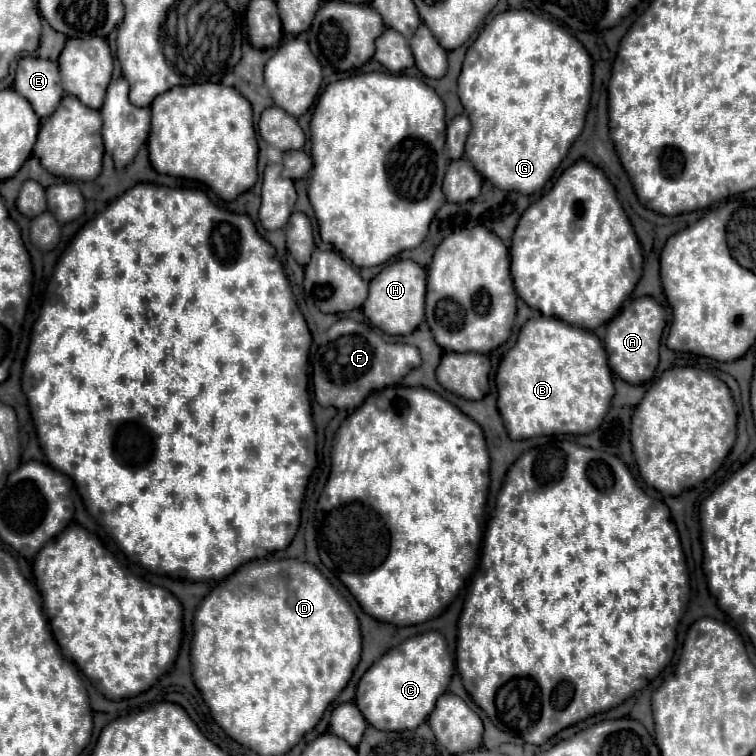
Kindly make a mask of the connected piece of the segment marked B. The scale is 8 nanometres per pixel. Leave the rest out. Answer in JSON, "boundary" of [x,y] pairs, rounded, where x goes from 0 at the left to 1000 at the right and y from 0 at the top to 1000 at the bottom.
{"boundary":[[[737,421],[700,423],[657,489],[660,545],[676,582],[724,574],[779,574],[800,553],[813,521],[803,468],[790,444]]]}

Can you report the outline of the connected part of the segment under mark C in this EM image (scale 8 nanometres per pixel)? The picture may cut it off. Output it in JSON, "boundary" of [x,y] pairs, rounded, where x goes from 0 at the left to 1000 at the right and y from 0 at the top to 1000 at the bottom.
{"boundary":[[[565,836],[546,841],[515,860],[499,873],[475,899],[470,931],[485,955],[509,968],[546,966],[565,952],[565,944],[575,937],[575,929],[589,918],[599,892],[599,868],[589,844],[581,836]]]}

